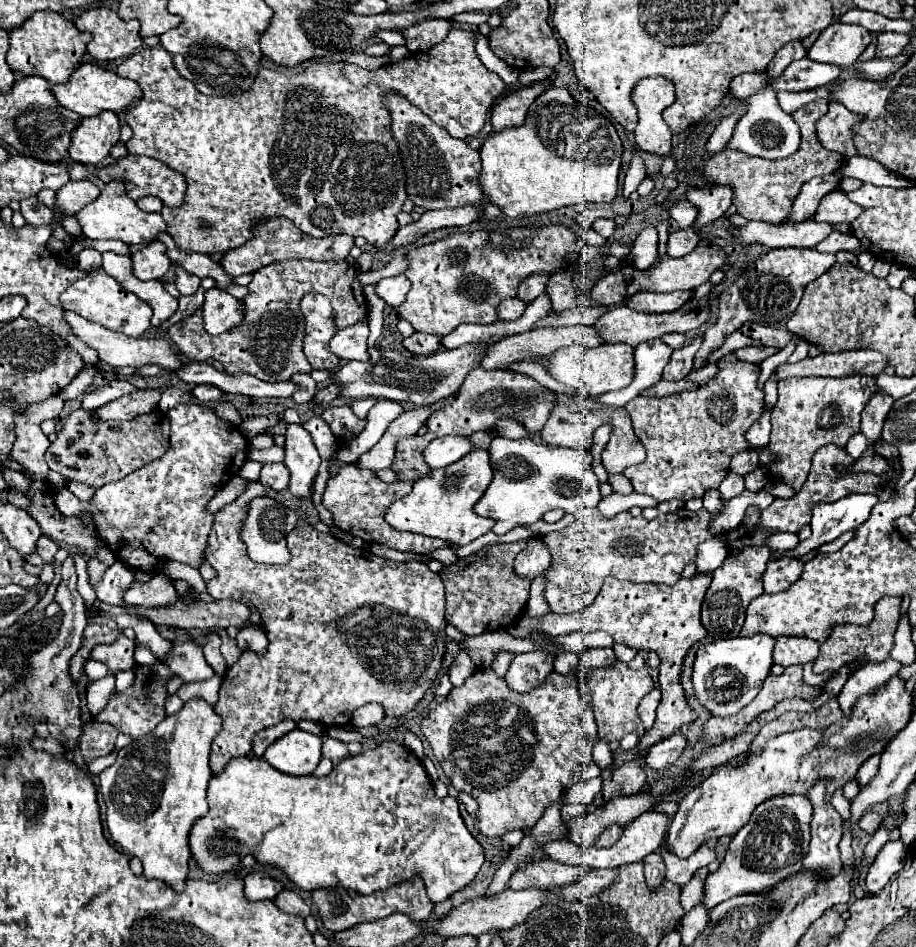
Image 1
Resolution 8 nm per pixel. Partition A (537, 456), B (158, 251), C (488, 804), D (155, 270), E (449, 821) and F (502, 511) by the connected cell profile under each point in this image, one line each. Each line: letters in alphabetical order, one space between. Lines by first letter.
A F
B D
C
E

